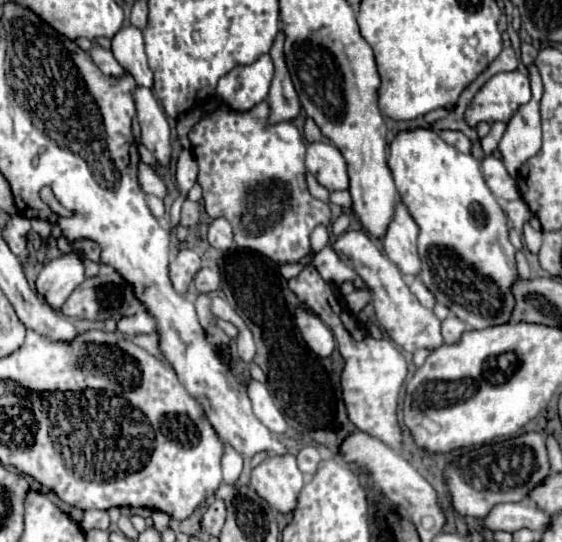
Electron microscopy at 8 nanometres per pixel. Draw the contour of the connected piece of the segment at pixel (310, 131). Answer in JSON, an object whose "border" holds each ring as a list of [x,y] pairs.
{"border":[[[307,119],[307,121],[305,121],[303,135],[305,135],[307,143],[315,143],[315,141],[327,141],[327,139],[321,135],[321,131],[319,131],[319,127],[315,125],[315,121],[313,121],[313,119]]]}

